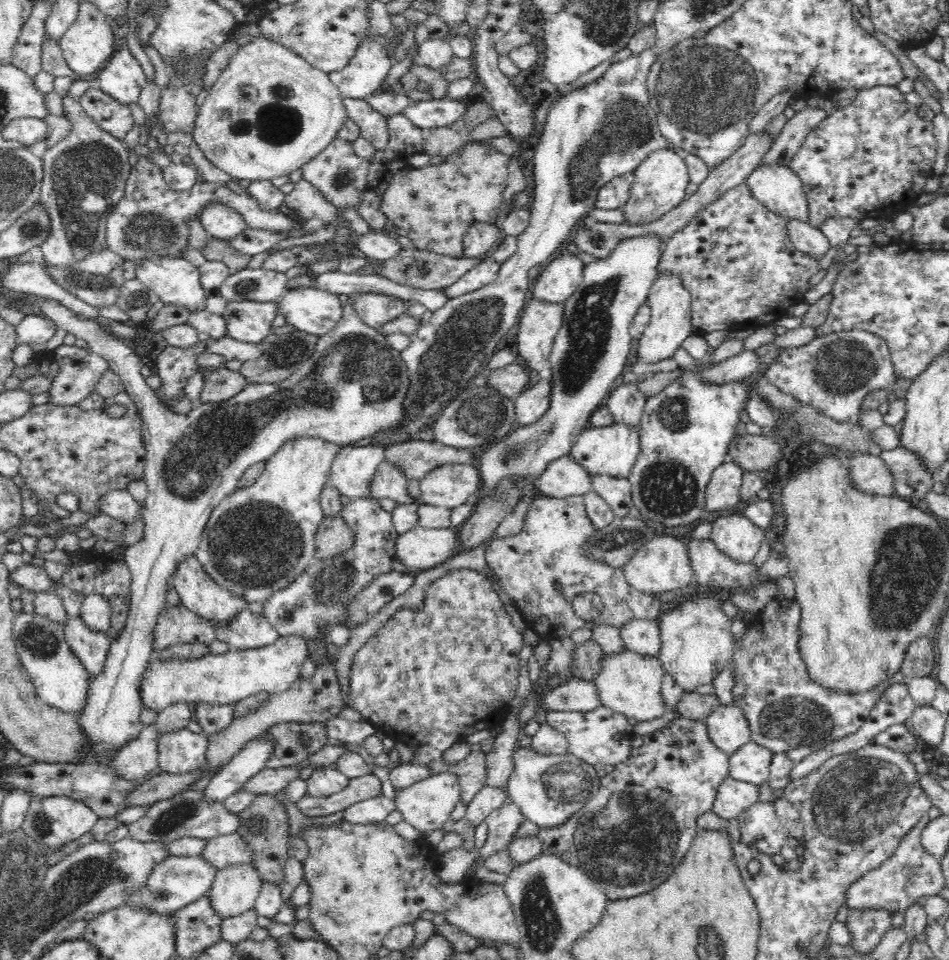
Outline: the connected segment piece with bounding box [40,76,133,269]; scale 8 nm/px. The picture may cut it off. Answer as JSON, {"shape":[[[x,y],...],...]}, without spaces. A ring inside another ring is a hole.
{"shape":[[[68,76],[54,78],[54,91],[63,99],[66,118],[73,124],[72,132],[56,146],[47,148],[40,157],[44,167],[40,202],[51,219],[51,234],[41,250],[46,265],[66,269],[90,254],[109,249],[106,241],[107,219],[123,198],[133,167],[123,141],[97,126],[84,112],[80,101],[76,102],[67,95],[72,81],[73,78]]]}

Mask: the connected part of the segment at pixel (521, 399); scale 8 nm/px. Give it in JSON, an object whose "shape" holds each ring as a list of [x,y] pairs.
{"shape":[[[543,373],[534,386],[524,390],[514,401],[516,426],[528,426],[544,418],[544,414],[550,408],[550,392],[552,392],[550,378],[550,373]]]}

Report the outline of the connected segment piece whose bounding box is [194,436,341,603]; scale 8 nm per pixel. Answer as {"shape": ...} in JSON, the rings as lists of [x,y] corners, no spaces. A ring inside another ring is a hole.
{"shape":[[[315,436],[288,440],[251,485],[230,493],[214,510],[195,556],[216,584],[248,602],[264,602],[315,563],[315,536],[324,518],[321,490],[341,446]]]}

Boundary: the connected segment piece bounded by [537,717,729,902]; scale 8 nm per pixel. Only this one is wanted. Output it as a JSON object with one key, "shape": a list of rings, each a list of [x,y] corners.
{"shape":[[[676,717],[669,725],[656,730],[653,734],[646,734],[643,739],[644,743],[640,747],[631,748],[630,758],[627,758],[622,764],[616,764],[612,772],[599,778],[601,782],[599,792],[590,798],[590,801],[582,810],[578,810],[576,814],[570,816],[562,826],[540,828],[537,834],[537,837],[542,841],[542,852],[544,854],[553,854],[570,864],[570,866],[575,866],[578,870],[585,872],[590,877],[590,880],[594,881],[594,884],[598,885],[612,902],[646,894],[646,892],[654,890],[658,884],[662,884],[664,880],[668,880],[668,876],[676,870],[676,866],[682,862],[686,852],[690,850],[690,844],[692,844],[692,840],[696,836],[698,818],[702,814],[706,814],[706,812],[713,811],[720,783],[729,777],[729,756],[710,741],[707,722]]]}

